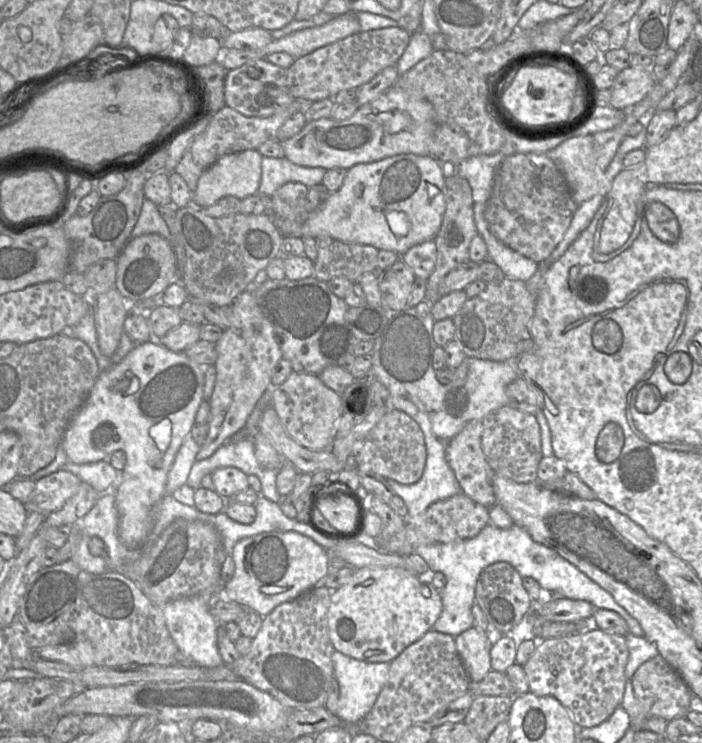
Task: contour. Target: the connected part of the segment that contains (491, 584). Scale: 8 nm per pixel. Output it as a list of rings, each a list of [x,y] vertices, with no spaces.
[[[496,562],[479,574],[475,590],[475,602],[483,611],[490,627],[502,635],[511,632],[529,613],[533,602],[523,587],[523,577],[507,562]]]

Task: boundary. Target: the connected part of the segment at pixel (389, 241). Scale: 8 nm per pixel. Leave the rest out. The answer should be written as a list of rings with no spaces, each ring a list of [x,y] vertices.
[[[399,154],[371,163],[356,164],[348,169],[342,186],[336,192],[328,193],[326,195],[323,193],[323,201],[320,203],[320,206],[315,211],[310,213],[307,221],[301,228],[301,238],[317,238],[318,236],[329,236],[333,239],[340,240],[346,243],[371,245],[378,250],[390,250],[402,256],[411,247],[435,239],[441,227],[445,209],[445,176],[443,173],[442,164],[432,156]]]

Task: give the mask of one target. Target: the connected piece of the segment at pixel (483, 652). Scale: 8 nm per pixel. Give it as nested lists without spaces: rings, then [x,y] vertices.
[[[471,627],[455,637],[456,648],[472,683],[480,682],[491,669],[492,641],[480,628]]]

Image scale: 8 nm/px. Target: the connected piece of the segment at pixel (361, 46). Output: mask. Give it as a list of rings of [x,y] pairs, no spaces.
[[[401,25],[360,31],[296,59],[287,69],[287,86],[294,98],[317,102],[333,98],[341,91],[359,88],[380,71],[396,65],[406,50],[411,34]]]

